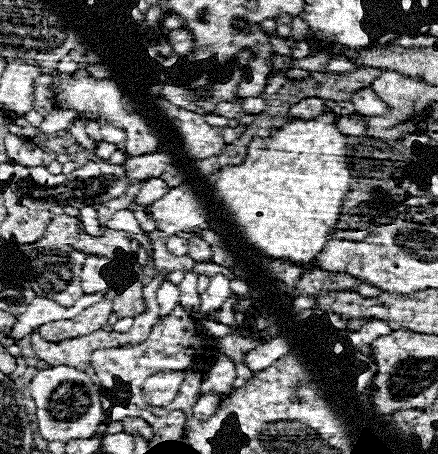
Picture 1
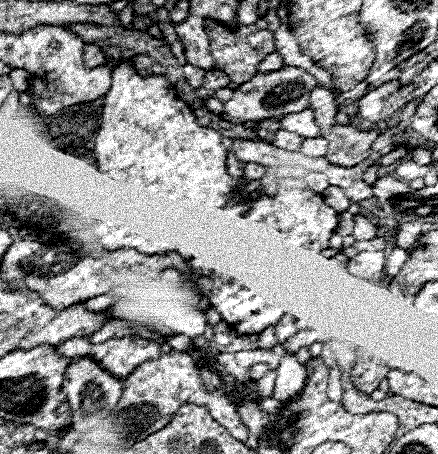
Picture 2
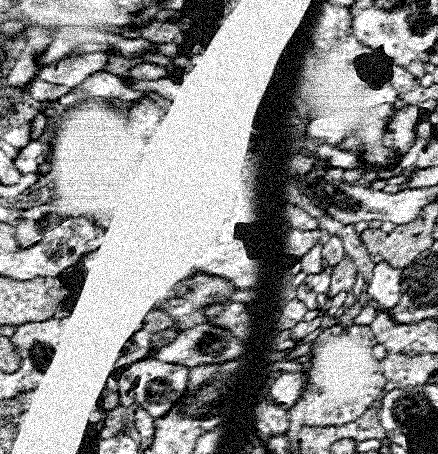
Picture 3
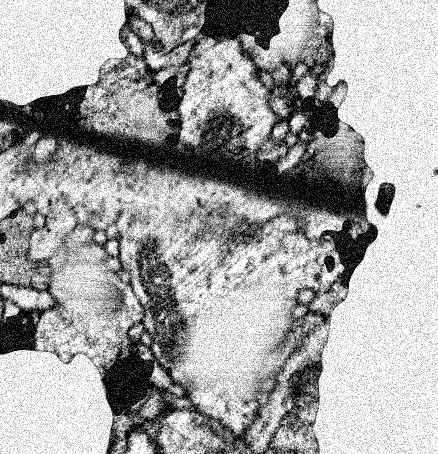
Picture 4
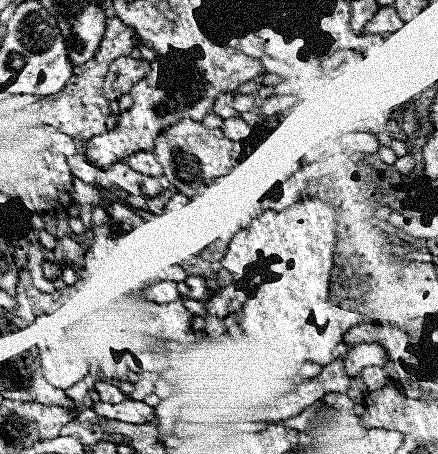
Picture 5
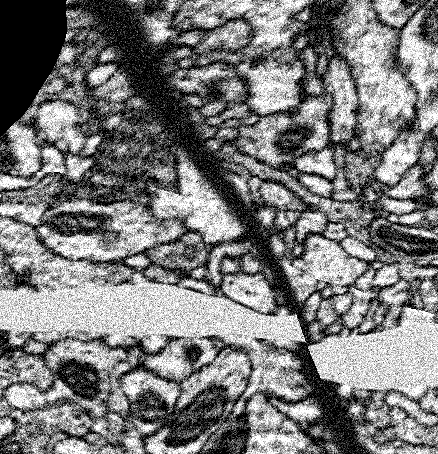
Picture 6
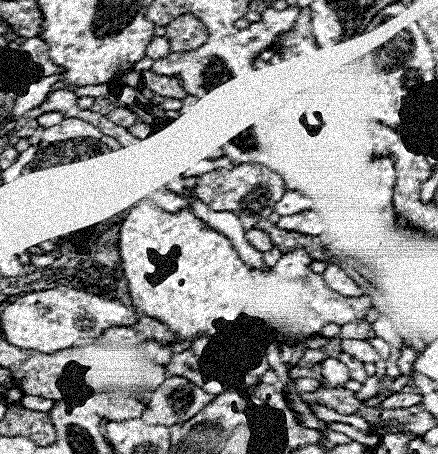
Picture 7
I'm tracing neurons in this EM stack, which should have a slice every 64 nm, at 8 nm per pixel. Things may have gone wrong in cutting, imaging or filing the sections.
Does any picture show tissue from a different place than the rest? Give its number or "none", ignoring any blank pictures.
4

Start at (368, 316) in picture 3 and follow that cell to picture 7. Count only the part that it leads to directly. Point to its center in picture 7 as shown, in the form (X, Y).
(402, 401)

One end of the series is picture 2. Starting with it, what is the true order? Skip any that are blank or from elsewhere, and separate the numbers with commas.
2, 1, 6, 3, 7, 5

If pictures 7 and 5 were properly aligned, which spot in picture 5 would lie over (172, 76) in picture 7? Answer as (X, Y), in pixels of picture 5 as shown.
(240, 75)

